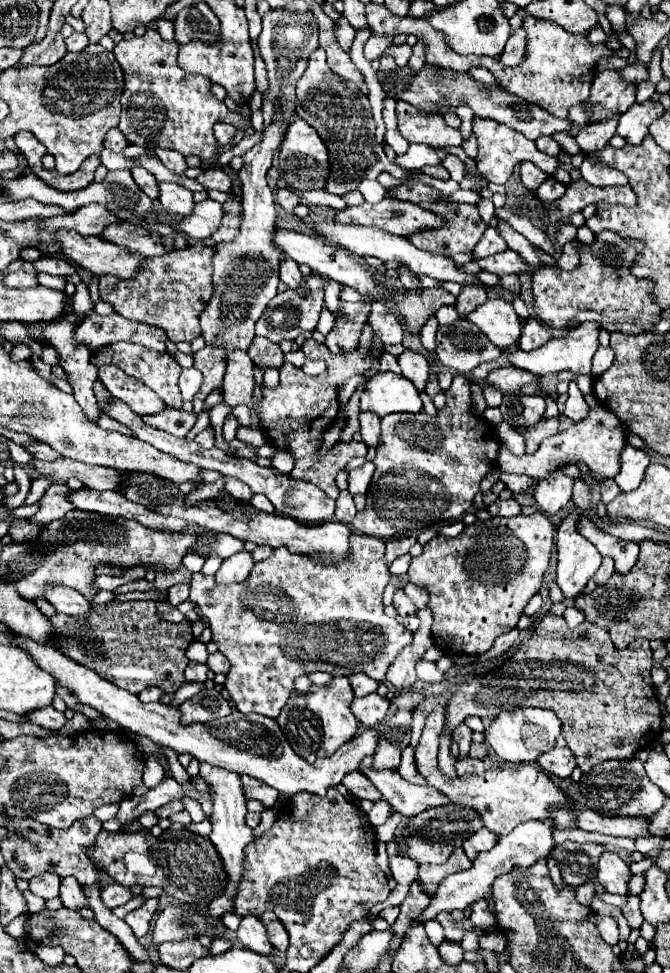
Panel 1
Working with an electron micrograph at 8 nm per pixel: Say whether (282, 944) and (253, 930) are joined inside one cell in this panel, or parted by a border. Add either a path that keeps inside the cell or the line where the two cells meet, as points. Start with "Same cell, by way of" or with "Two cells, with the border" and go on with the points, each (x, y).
Two cells, with the border (259, 917), (260, 922), (266, 927), (269, 941), (272, 943), (272, 946), (274, 946), (275, 949)

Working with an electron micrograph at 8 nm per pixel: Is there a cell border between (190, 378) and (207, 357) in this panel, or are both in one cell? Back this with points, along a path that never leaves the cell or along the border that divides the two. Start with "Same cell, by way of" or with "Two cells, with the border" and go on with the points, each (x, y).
Two cells, with the border (194, 366), (198, 370), (200, 370), (200, 372), (202, 372), (204, 377), (202, 387), (200, 388), (198, 394), (196, 394), (196, 397)

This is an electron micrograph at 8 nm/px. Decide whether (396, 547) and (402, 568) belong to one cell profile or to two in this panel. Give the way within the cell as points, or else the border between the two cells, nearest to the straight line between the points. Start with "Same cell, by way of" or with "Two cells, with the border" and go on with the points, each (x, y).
Two cells, with the border (389, 567), (398, 557), (409, 553)

